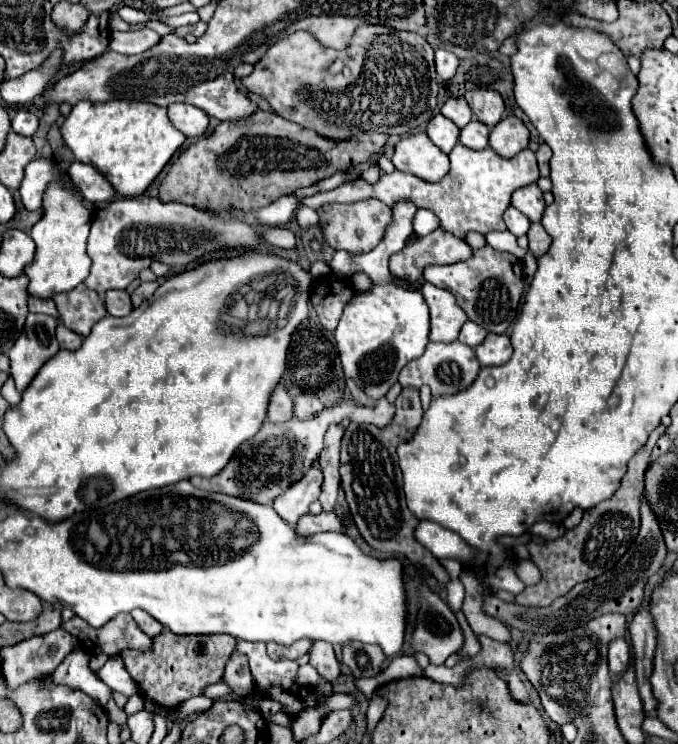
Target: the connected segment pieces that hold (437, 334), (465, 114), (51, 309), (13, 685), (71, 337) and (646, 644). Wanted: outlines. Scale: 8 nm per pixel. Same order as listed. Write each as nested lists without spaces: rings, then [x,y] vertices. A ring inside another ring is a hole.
[[[426,282],[422,294],[430,306],[430,342],[454,342],[466,322],[464,310],[456,304],[450,292],[444,292],[434,284]]]
[[[450,98],[450,100],[440,108],[440,112],[442,112],[448,120],[452,120],[458,128],[464,128],[464,126],[472,120],[472,110],[470,110],[470,106],[466,104],[464,98]]]
[[[28,298],[28,308],[30,312],[36,312],[36,314],[52,314],[56,320],[58,320],[58,312],[56,312],[56,306],[54,306],[54,300],[38,300],[38,298]]]
[[[54,630],[48,634],[40,634],[40,636],[32,636],[16,646],[8,646],[2,648],[2,656],[4,656],[4,682],[8,690],[16,690],[22,684],[28,684],[30,680],[36,680],[44,674],[50,674],[56,670],[56,666],[64,660],[64,656],[68,656],[68,652],[72,652],[72,648],[76,648],[76,638],[66,634],[64,630]]]
[[[58,324],[58,328],[56,328],[56,338],[58,338],[58,342],[60,342],[60,348],[66,348],[66,350],[78,350],[80,344],[82,344],[82,340],[84,340],[80,334],[72,332],[72,330],[66,328],[64,324]]]
[[[644,602],[640,610],[634,614],[632,622],[628,624],[628,632],[632,640],[630,644],[634,650],[634,658],[636,658],[636,680],[638,680],[638,688],[640,688],[646,714],[656,710],[656,704],[658,704],[650,688],[652,656],[656,650],[656,624],[652,624],[652,614],[648,612],[648,604],[650,602]]]

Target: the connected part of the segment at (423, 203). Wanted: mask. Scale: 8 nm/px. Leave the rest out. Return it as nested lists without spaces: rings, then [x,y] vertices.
[[[456,144],[450,152],[450,172],[440,182],[424,182],[412,174],[396,170],[392,174],[382,174],[376,184],[368,184],[362,178],[344,182],[336,190],[304,198],[302,204],[310,208],[320,208],[332,202],[352,203],[376,198],[388,206],[394,206],[400,200],[408,200],[416,204],[416,208],[426,208],[434,212],[440,220],[440,228],[444,228],[446,232],[458,238],[466,238],[466,234],[470,232],[488,234],[494,230],[504,230],[506,224],[502,220],[502,214],[510,206],[512,192],[522,186],[536,184],[538,178],[538,162],[530,148],[524,148],[514,158],[502,158],[492,148],[470,150],[462,144]]]

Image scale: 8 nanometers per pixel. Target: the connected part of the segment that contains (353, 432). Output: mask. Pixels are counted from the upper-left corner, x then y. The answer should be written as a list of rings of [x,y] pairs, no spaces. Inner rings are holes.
[[[404,388],[396,400],[396,416],[386,428],[376,428],[368,424],[350,422],[342,438],[340,454],[340,476],[352,518],[364,536],[364,540],[378,550],[382,556],[406,556],[412,562],[422,564],[440,582],[448,582],[448,574],[438,564],[436,556],[428,554],[426,548],[414,538],[416,516],[406,506],[402,492],[402,472],[396,460],[396,446],[412,436],[422,420],[422,408],[416,388]],[[408,404],[408,406],[406,406]]]

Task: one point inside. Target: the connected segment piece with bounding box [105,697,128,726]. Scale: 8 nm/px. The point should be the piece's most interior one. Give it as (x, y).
(115, 714)

